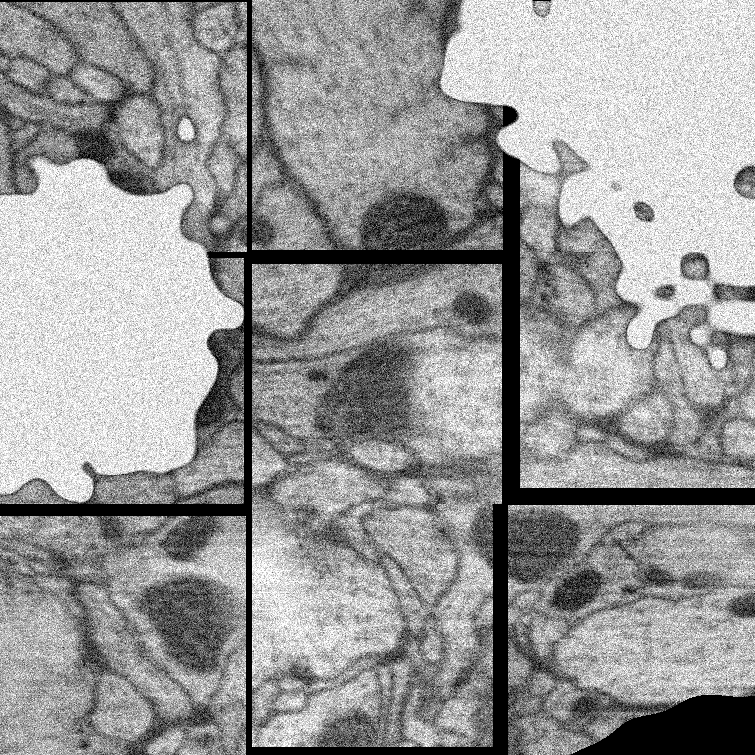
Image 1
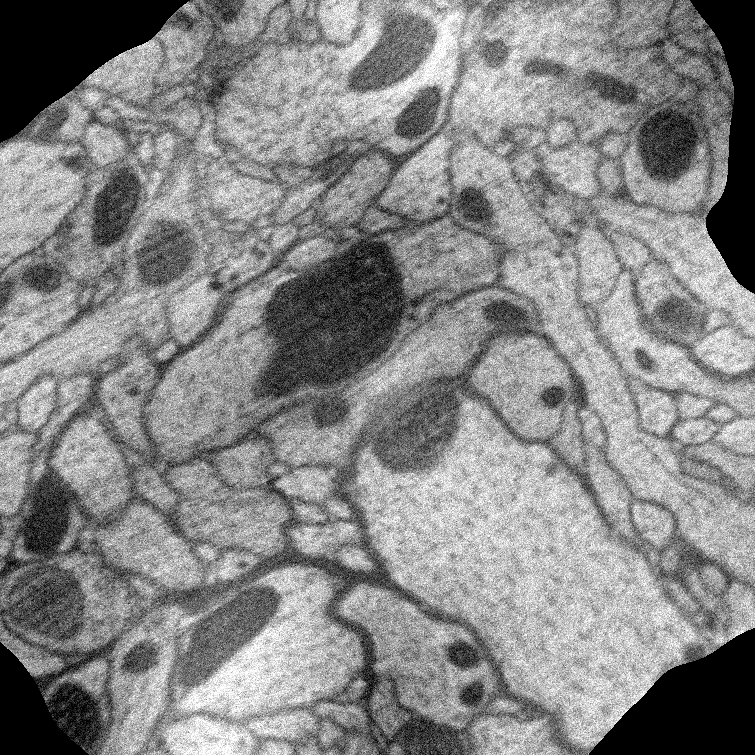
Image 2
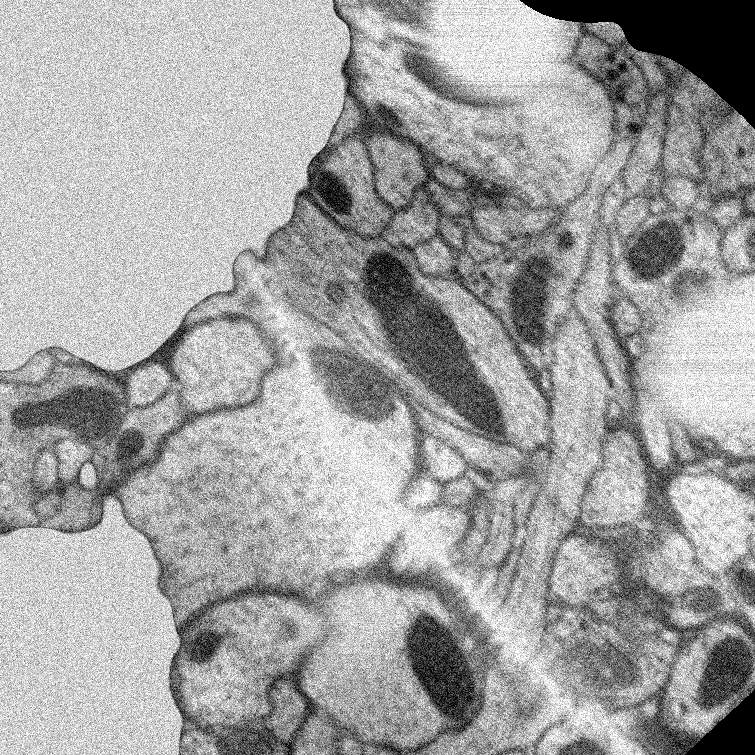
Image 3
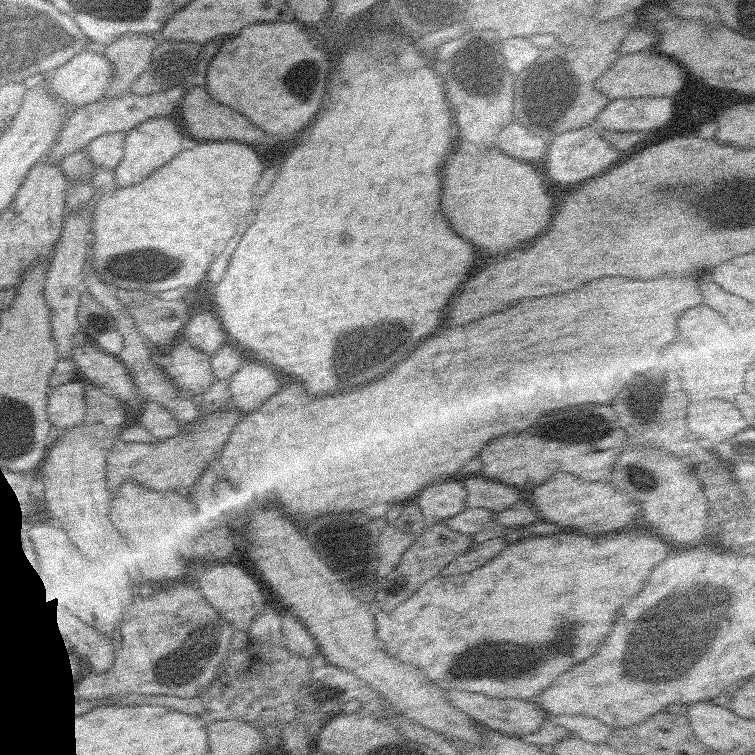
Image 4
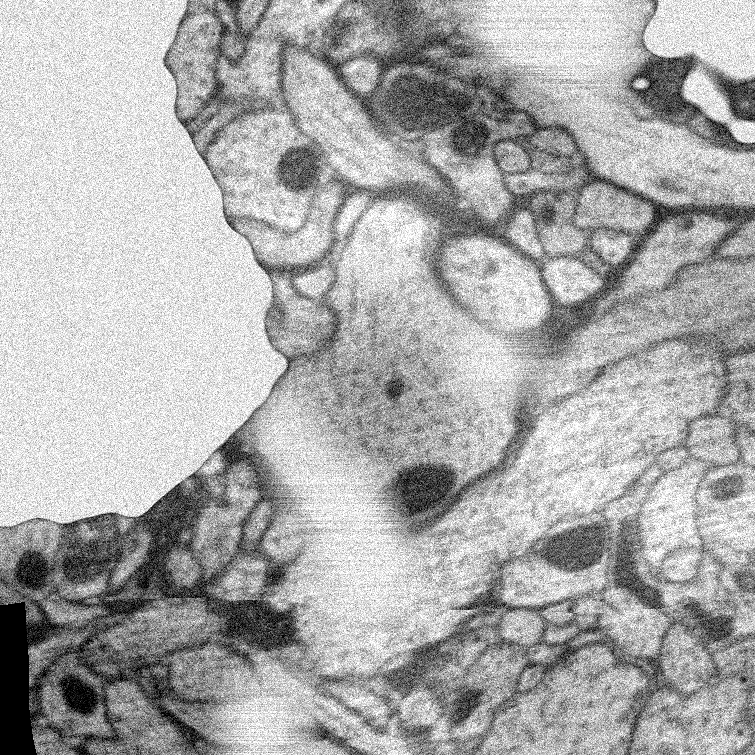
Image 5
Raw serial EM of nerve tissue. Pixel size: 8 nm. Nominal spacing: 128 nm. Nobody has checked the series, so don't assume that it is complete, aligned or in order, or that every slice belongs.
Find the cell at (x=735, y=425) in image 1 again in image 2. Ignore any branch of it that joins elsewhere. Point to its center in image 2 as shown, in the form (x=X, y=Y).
(x=36, y=404)

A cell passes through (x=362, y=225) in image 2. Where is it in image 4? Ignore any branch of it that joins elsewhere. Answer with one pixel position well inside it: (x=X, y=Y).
(x=485, y=493)

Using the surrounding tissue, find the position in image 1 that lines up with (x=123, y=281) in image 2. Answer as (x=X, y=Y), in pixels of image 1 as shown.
(x=589, y=540)

